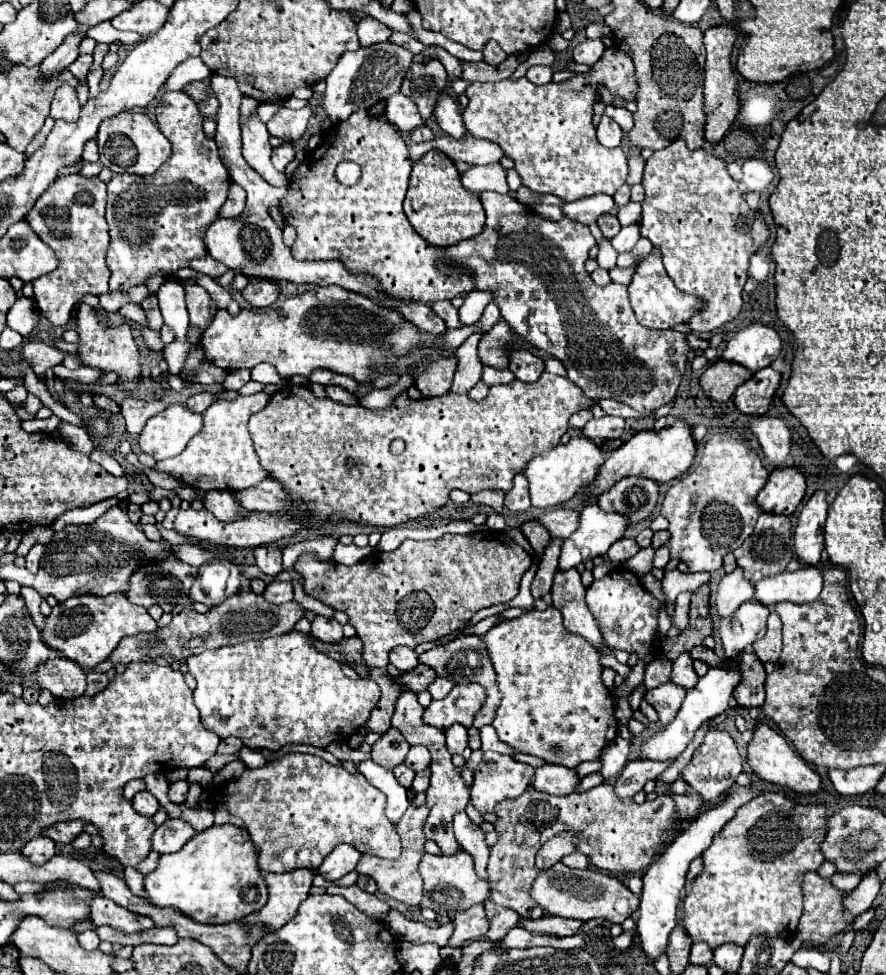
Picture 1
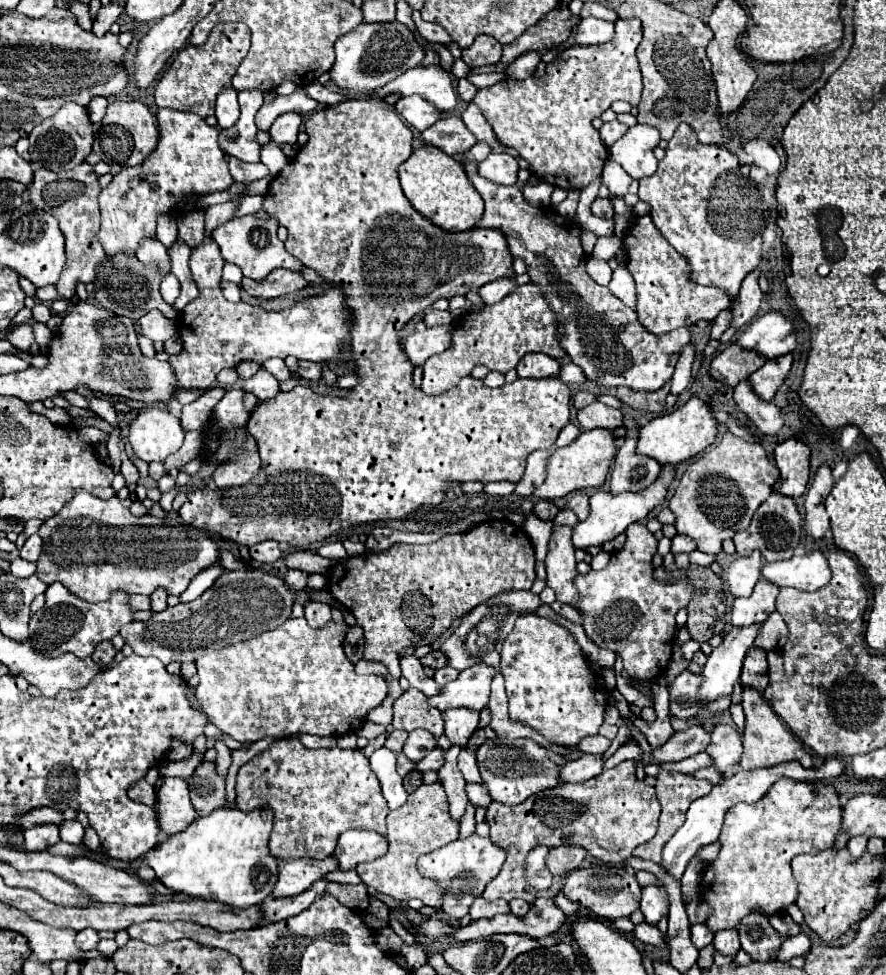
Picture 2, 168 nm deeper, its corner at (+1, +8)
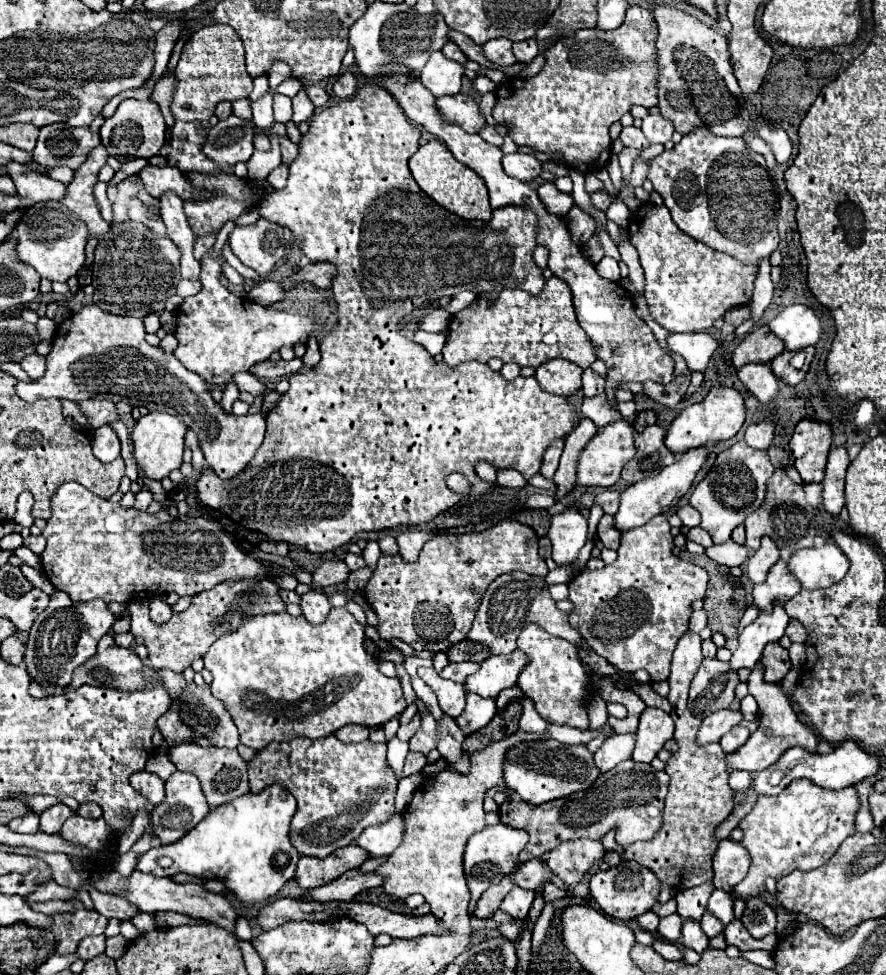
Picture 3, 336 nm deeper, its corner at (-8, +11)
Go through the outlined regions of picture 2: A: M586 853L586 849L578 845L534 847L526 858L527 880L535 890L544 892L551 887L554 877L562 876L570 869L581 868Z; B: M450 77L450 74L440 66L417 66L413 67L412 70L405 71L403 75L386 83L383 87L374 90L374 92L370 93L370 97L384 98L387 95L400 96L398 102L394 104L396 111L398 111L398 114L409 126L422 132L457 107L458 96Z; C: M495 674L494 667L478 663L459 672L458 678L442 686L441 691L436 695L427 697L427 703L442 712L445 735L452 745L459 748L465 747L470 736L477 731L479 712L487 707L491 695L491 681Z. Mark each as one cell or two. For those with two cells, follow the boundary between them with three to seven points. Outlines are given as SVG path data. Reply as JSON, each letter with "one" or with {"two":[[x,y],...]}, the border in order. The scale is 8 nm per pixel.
{"A":{"two":[[551,848],[546,856],[545,865],[554,876]]},"B":{"two":[[400,97],[414,93],[419,94],[444,114]]},"C":{"two":[[442,712],[447,708],[459,707],[478,712]]}}

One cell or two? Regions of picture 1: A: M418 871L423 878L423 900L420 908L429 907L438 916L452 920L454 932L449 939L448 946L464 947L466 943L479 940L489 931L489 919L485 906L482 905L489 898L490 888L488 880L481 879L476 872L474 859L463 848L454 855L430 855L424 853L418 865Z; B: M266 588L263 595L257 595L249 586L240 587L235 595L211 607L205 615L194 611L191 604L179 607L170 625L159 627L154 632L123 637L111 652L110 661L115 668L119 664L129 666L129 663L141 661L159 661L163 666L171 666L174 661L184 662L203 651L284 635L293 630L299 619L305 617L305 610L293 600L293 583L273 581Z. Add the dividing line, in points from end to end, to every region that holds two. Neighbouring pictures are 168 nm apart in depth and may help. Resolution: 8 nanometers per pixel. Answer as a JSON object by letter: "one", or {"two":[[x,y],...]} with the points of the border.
{"A":{"two":[[481,904],[478,903],[470,906],[451,919]]},"B":{"two":[[263,594],[275,604],[292,600]]}}

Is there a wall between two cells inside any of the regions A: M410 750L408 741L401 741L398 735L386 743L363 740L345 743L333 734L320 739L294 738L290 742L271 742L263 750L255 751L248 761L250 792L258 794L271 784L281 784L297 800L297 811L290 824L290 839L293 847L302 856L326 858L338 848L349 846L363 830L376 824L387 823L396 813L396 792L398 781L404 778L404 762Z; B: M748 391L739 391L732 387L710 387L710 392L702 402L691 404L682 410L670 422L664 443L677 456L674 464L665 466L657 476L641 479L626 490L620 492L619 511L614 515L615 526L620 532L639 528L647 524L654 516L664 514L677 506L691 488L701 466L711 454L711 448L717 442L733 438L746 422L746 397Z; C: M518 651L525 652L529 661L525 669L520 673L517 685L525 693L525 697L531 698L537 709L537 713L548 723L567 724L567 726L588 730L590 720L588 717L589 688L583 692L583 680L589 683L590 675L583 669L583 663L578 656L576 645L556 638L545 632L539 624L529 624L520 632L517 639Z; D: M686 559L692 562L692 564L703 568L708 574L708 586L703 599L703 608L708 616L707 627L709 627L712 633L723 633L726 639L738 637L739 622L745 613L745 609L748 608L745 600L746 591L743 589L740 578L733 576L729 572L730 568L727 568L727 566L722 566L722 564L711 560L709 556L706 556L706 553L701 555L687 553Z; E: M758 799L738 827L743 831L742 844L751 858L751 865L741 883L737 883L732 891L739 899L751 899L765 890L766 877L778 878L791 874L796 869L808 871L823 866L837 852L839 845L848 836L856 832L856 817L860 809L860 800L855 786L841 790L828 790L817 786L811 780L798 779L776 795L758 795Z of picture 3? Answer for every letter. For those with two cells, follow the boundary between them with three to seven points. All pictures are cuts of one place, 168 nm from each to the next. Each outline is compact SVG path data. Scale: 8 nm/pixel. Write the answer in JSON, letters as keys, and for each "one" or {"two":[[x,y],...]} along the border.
{"A":{"two":[[386,743],[386,761],[398,780]]},"B":{"two":[[714,444],[710,442],[703,443],[677,456]]},"C":"one","D":"one","E":"one"}

